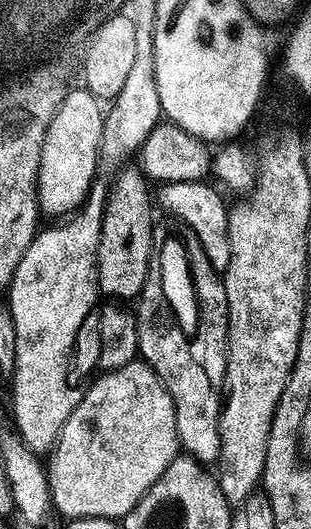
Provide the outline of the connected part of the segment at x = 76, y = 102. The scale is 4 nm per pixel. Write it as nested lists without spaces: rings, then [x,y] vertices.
[[[82,86],[77,88],[66,92],[64,101],[58,106],[57,113],[46,130],[40,177],[36,183],[40,189],[40,210],[44,214],[71,213],[87,199],[92,181],[96,178],[96,163],[100,157],[98,146],[102,138],[105,109],[101,101],[94,94],[90,94],[88,89]]]

